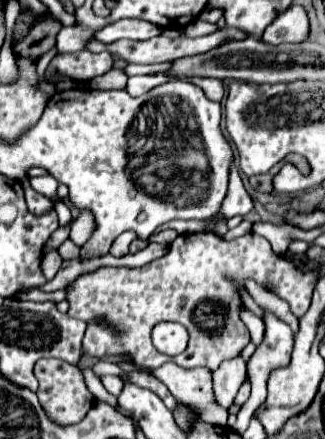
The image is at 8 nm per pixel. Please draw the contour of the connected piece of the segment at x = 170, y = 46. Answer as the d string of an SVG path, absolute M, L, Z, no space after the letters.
M224 27L216 33L210 33L210 35L204 35L204 37L196 37L196 39L188 39L188 37L178 37L178 39L166 39L166 37L152 37L148 41L130 41L130 39L120 39L120 41L114 41L110 45L104 45L100 43L98 39L90 39L86 43L86 49L92 51L92 53L102 53L102 51L108 51L108 53L114 53L122 59L126 59L128 63L164 63L164 61L176 61L176 59L182 59L182 57L188 57L188 55L200 55L200 53L208 53L212 51L212 47L220 47L220 43L228 43L228 39L246 39L248 35L244 31L238 31L238 29L230 29L230 27Z

